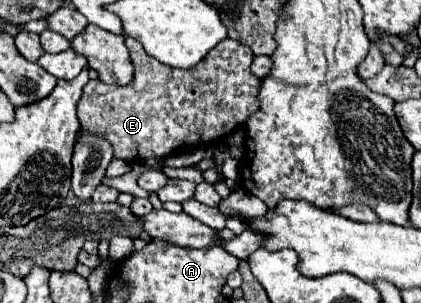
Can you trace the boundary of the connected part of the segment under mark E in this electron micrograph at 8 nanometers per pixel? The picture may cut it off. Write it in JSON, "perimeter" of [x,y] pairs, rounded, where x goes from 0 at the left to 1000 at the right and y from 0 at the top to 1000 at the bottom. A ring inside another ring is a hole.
{"perimeter":[[[299,125],[299,152],[309,165],[314,211],[323,224],[318,271],[309,284],[257,284],[247,271],[214,264],[200,297],[195,323],[185,337],[185,396],[200,436],[242,442],[257,469],[271,482],[271,521],[290,528],[342,528],[356,515],[404,515],[432,488],[466,482],[466,475],[499,475],[513,469],[513,455],[537,455],[551,442],[565,416],[575,416],[589,383],[613,363],[613,304],[622,257],[603,251],[594,231],[599,211],[599,165],[575,152],[561,132],[537,125],[518,139],[499,165],[499,178],[470,205],[461,224],[432,231],[432,224],[404,224],[366,191],[356,191],[318,125]]]}

